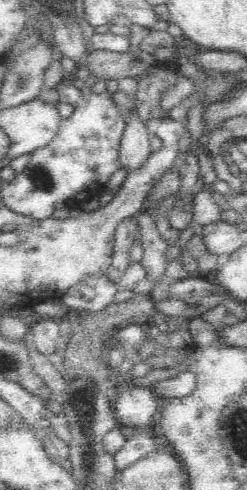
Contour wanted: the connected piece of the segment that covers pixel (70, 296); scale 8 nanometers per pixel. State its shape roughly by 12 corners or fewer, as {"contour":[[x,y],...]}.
{"contour":[[105,272],[60,294],[68,313],[99,312],[119,290]]}

